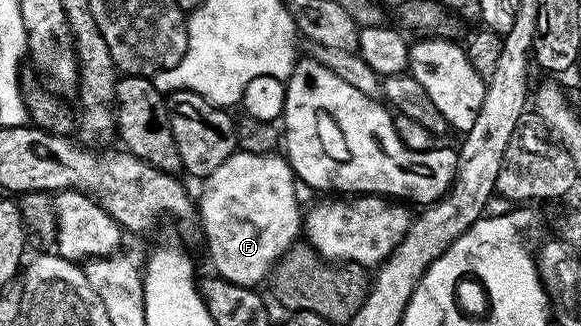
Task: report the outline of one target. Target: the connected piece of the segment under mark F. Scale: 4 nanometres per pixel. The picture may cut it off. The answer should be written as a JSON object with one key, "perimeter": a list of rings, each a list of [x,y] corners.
{"perimeter":[[[237,149],[219,168],[213,169],[213,173],[202,180],[201,187],[203,187],[203,192],[200,193],[199,199],[197,195],[197,219],[199,215],[199,223],[203,226],[203,235],[207,238],[207,255],[211,258],[212,265],[215,266],[214,274],[225,281],[233,281],[233,285],[258,288],[259,282],[262,279],[264,282],[270,276],[271,268],[274,267],[275,262],[297,242],[301,235],[301,207],[299,211],[299,199],[295,196],[297,180],[294,171],[291,170],[291,164],[279,153],[262,155]]]}

